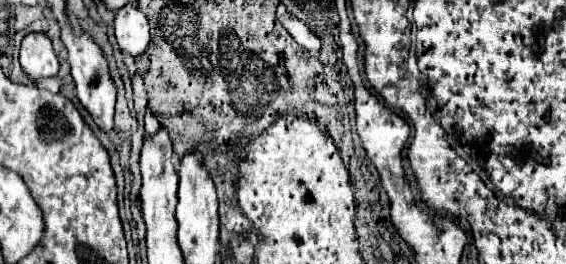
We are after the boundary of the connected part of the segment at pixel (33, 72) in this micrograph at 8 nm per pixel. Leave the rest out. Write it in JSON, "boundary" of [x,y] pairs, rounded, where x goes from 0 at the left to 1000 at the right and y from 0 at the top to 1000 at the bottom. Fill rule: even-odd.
{"boundary":[[[51,125],[37,163],[37,254],[55,292],[97,292],[104,223],[80,125]]]}

